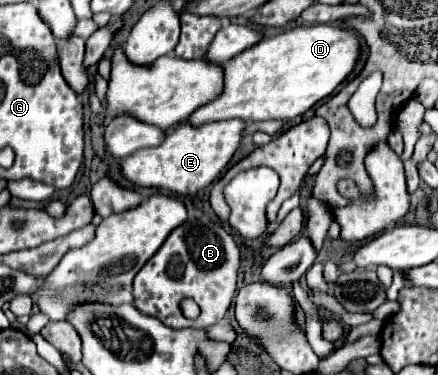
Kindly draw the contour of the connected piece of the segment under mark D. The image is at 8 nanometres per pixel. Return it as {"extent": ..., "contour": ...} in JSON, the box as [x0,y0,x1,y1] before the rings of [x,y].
{"extent":[187,24,359,126],"contour":[[[315,24],[315,26],[297,26],[293,30],[287,30],[283,34],[277,34],[273,38],[261,40],[249,50],[243,50],[235,58],[221,64],[223,68],[223,94],[215,98],[215,102],[209,102],[201,108],[197,108],[187,122],[191,126],[201,126],[205,122],[219,122],[219,120],[233,120],[241,118],[243,122],[249,120],[293,120],[301,114],[305,114],[313,104],[329,96],[355,68],[355,62],[359,58],[359,40],[353,30],[333,26],[333,24]]]}

